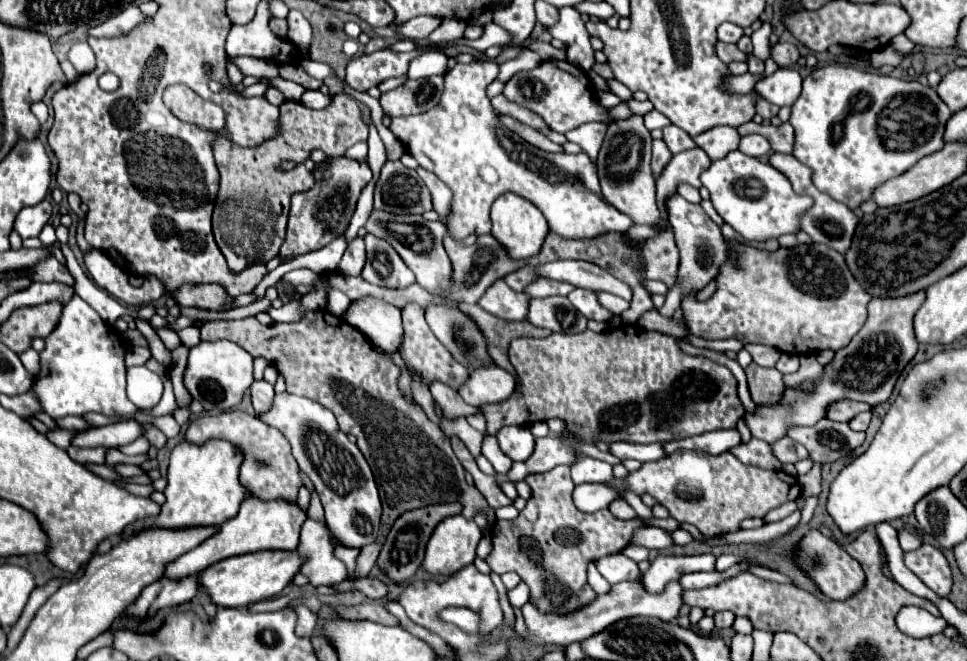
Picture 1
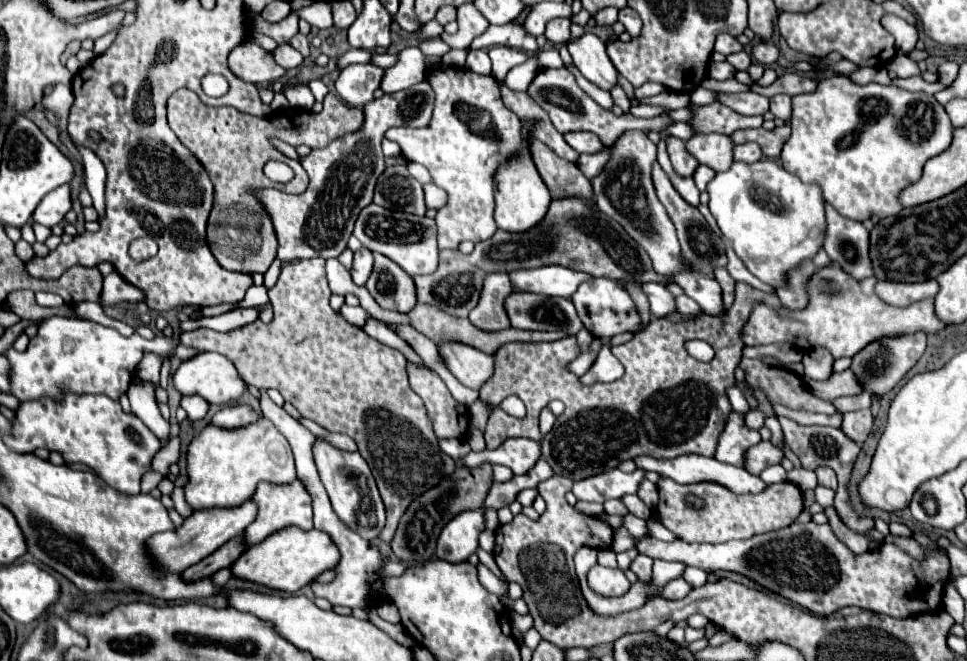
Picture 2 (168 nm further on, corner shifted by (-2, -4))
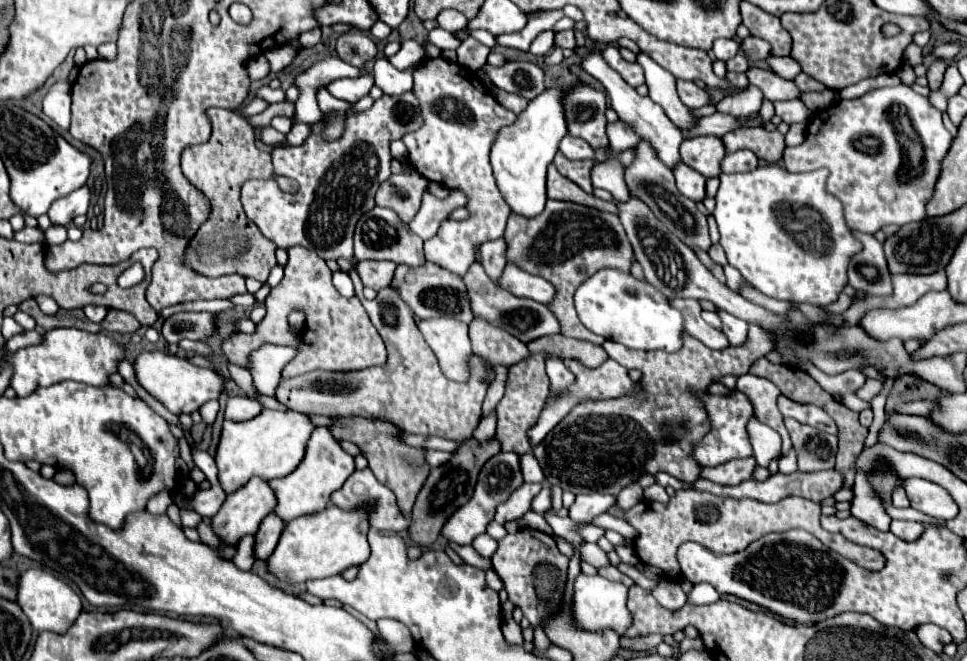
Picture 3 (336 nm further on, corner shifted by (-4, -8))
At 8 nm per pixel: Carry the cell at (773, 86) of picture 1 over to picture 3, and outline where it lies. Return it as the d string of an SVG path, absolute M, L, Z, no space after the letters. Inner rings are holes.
M792 99L792 101L776 101L774 103L776 115L792 125L792 123L806 123L810 117L810 109L800 101L800 99Z

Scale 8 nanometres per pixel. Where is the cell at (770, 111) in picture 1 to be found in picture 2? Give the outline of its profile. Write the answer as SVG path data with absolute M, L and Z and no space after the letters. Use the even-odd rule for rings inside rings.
M718 93L716 95L718 103L734 109L736 113L742 113L742 115L764 115L768 111L768 97L762 97L762 95L756 95L756 93Z

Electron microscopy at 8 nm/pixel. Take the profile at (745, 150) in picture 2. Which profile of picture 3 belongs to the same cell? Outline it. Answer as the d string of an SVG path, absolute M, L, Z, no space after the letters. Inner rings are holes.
M740 149L734 153L728 153L722 161L722 173L738 173L738 171L752 171L758 165L758 157L748 151L748 149Z

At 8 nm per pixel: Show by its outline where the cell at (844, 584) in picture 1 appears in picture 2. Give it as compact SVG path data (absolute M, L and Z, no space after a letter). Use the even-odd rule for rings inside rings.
M792 523L784 529L776 529L770 533L762 533L744 541L728 541L720 545L712 543L684 543L684 541L658 541L652 537L644 537L638 543L638 553L644 553L652 559L664 559L664 561L678 561L690 567L698 567L706 573L718 573L718 571L732 571L738 575L744 575L764 589L782 595L784 599L804 607L806 611L812 611L816 615L830 615L842 607L862 607L874 613L890 615L890 617L912 617L912 615L922 615L922 613L936 613L942 609L942 593L946 587L946 581L950 579L950 561L946 549L942 549L934 539L930 539L924 533L912 533L912 539L922 547L924 557L916 559L908 555L902 547L894 543L882 545L878 551L866 551L862 555L850 553L838 537L834 537L834 531L830 525L818 525L818 523Z

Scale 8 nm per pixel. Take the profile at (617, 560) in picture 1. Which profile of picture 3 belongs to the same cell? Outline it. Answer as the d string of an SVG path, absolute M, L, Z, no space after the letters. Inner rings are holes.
M578 575L574 583L574 617L576 623L582 629L588 631L598 631L598 629L614 629L620 635L628 625L632 623L632 617L628 617L626 609L626 597L628 597L628 587L616 581L610 581L602 575Z

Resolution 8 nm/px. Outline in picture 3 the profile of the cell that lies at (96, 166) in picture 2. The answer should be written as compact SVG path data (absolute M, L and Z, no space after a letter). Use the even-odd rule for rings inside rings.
M66 79L52 85L48 95L44 97L42 111L58 127L68 129L68 125L70 125L70 83Z

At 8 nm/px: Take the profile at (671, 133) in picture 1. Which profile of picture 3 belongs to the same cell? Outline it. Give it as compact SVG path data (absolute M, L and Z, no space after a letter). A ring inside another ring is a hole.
M682 161L676 163L672 173L674 173L674 179L676 179L676 185L678 185L680 193L690 197L692 201L702 201L706 197L706 193L704 193L706 177L702 173L696 173L688 165L684 165Z

